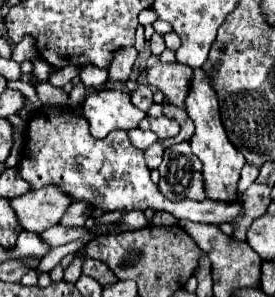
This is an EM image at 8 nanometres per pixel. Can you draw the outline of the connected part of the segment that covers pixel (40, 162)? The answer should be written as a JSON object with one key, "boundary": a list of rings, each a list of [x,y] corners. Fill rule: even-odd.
{"boundary":[[[69,106],[61,108],[39,108],[25,128],[25,150],[23,158],[17,164],[19,176],[31,184],[31,188],[43,188],[43,186],[55,186],[67,196],[71,196],[71,202],[87,202],[95,210],[113,212],[113,210],[141,210],[153,208],[155,212],[169,212],[177,220],[189,218],[193,222],[205,222],[205,224],[223,224],[233,220],[241,212],[239,202],[193,202],[193,200],[181,200],[173,202],[167,200],[157,184],[149,178],[149,168],[145,164],[143,152],[133,148],[127,132],[115,130],[107,138],[97,140],[89,134],[89,124],[81,114],[69,112]]]}

